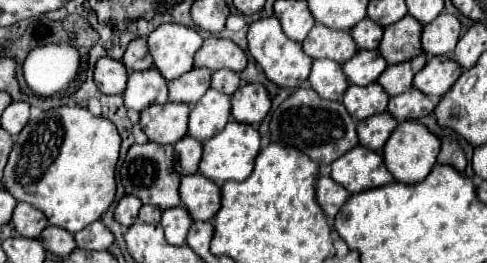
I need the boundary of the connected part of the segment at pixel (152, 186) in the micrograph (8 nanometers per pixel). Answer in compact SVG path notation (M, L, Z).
M147 142L143 146L133 144L125 156L125 162L121 166L121 182L127 190L127 194L133 194L143 200L143 204L153 204L163 210L179 206L179 180L181 174L177 172L177 160L173 146L161 146L155 142Z

